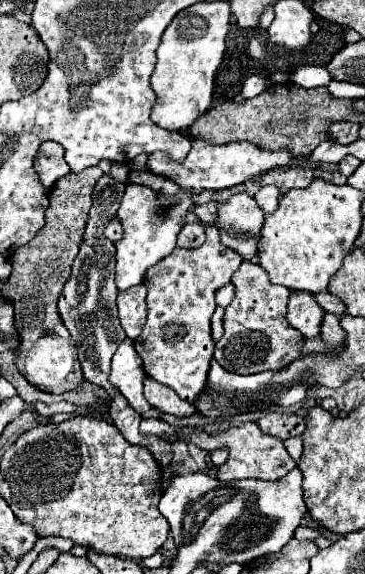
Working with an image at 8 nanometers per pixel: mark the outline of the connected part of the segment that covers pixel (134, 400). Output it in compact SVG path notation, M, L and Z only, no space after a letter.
M126 339L112 357L110 383L128 399L128 403L140 415L150 409L150 403L142 395L142 379L142 361L134 351L134 341Z

